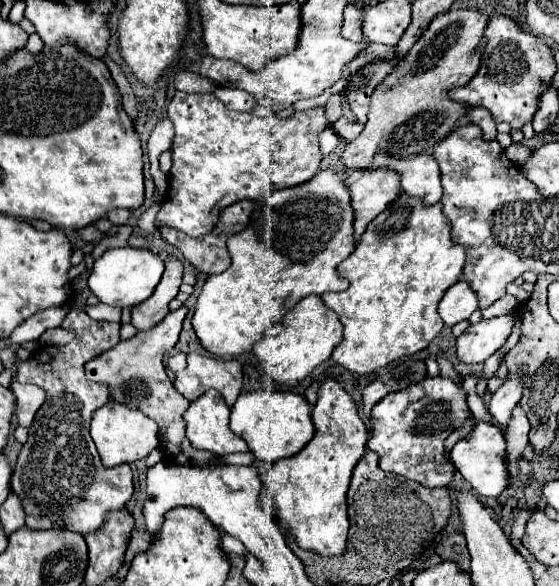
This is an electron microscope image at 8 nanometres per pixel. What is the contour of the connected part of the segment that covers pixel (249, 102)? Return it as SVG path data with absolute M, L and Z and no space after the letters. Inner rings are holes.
M220 86L215 89L215 96L230 110L248 112L256 106L254 97L239 89Z

